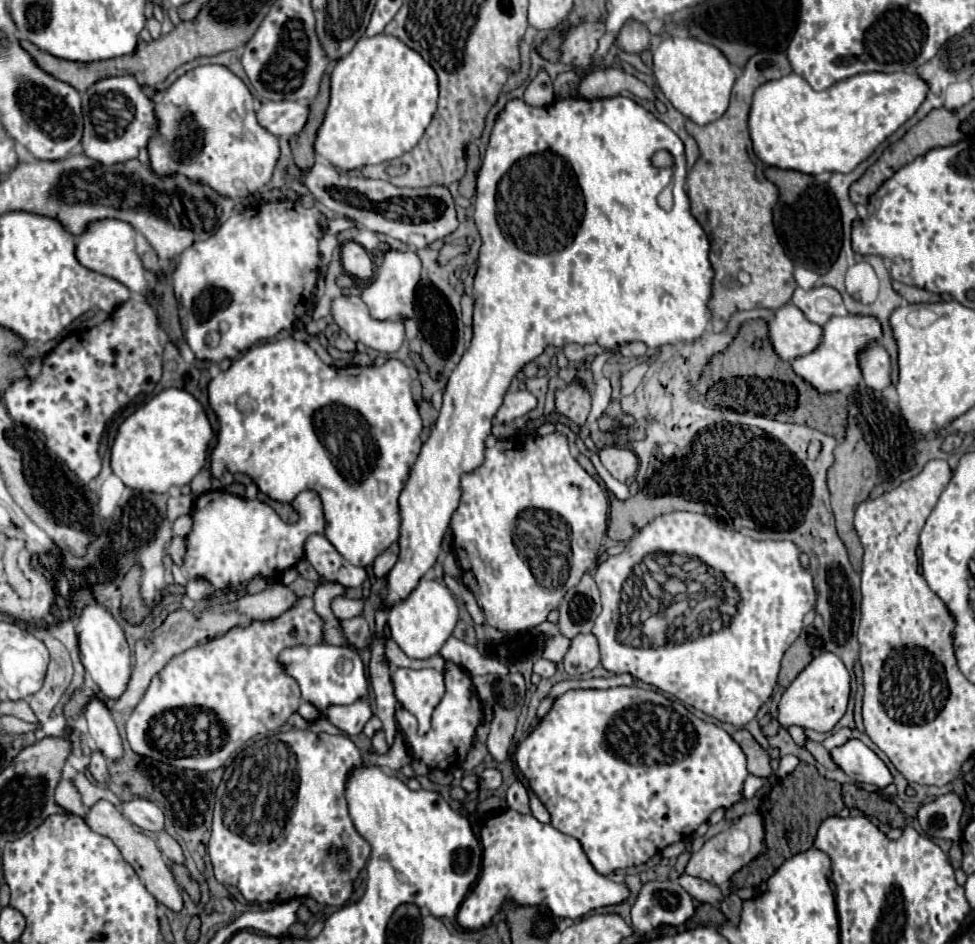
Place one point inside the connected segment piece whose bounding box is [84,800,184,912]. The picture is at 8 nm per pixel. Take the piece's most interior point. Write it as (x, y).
(138, 850)

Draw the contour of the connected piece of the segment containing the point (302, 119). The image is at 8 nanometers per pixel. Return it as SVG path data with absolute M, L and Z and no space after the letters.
M262 102L256 112L258 124L274 136L294 136L308 120L308 106L300 102Z

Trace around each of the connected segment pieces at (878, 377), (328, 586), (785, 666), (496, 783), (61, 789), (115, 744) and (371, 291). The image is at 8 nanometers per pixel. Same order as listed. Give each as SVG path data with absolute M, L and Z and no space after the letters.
M870 342L858 354L858 366L866 386L884 390L890 384L890 358L880 342Z
M320 582L314 590L314 602L316 602L316 610L320 616L324 616L326 610L330 610L330 600L334 596L346 594L346 588L338 582Z
M800 634L798 640L786 650L786 654L782 658L782 668L780 668L780 674L778 674L778 684L784 686L784 688L788 684L792 684L792 680L810 664L810 660L812 660L812 648L806 642L806 634Z
M486 768L486 770L482 770L480 778L482 778L482 786L488 788L488 790L496 790L502 784L502 774L500 774L498 768Z
M60 780L58 788L56 788L56 804L72 814L78 814L78 816L84 816L86 814L86 806L82 804L82 798L80 798L80 792L74 788L74 782L72 780Z
M92 698L86 712L84 712L90 728L90 738L94 740L96 750L100 750L108 760L116 762L122 758L122 740L118 734L118 728L114 724L114 718L106 704Z
M408 248L406 250L388 250L384 254L382 266L376 270L374 278L370 280L370 284L364 286L364 290L360 294L360 298L370 308L370 314L378 320L412 318L414 316L412 300L414 300L414 288L420 280L420 268L422 268L422 264L414 250L408 250Z

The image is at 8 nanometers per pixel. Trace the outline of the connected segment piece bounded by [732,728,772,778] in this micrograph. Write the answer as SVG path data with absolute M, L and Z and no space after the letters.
M736 730L732 734L732 738L740 744L742 752L748 758L748 772L756 774L756 776L770 776L770 756L766 754L766 750L760 748L760 744L752 738L752 734L748 730Z

